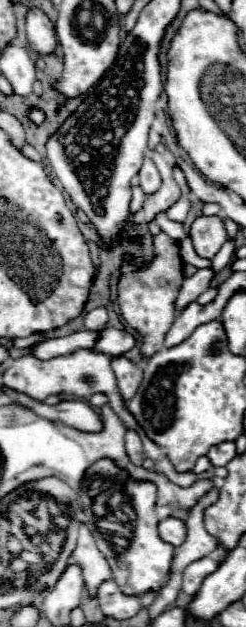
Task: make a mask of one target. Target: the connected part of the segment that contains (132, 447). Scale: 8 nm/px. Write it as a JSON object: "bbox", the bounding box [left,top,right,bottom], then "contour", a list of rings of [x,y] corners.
{"bbox":[126,431,144,465],"contour":[[[128,431],[128,433],[126,433],[126,451],[128,451],[130,459],[132,459],[136,465],[142,465],[142,459],[144,459],[142,441],[140,441],[140,437],[138,437],[136,431]]]}

